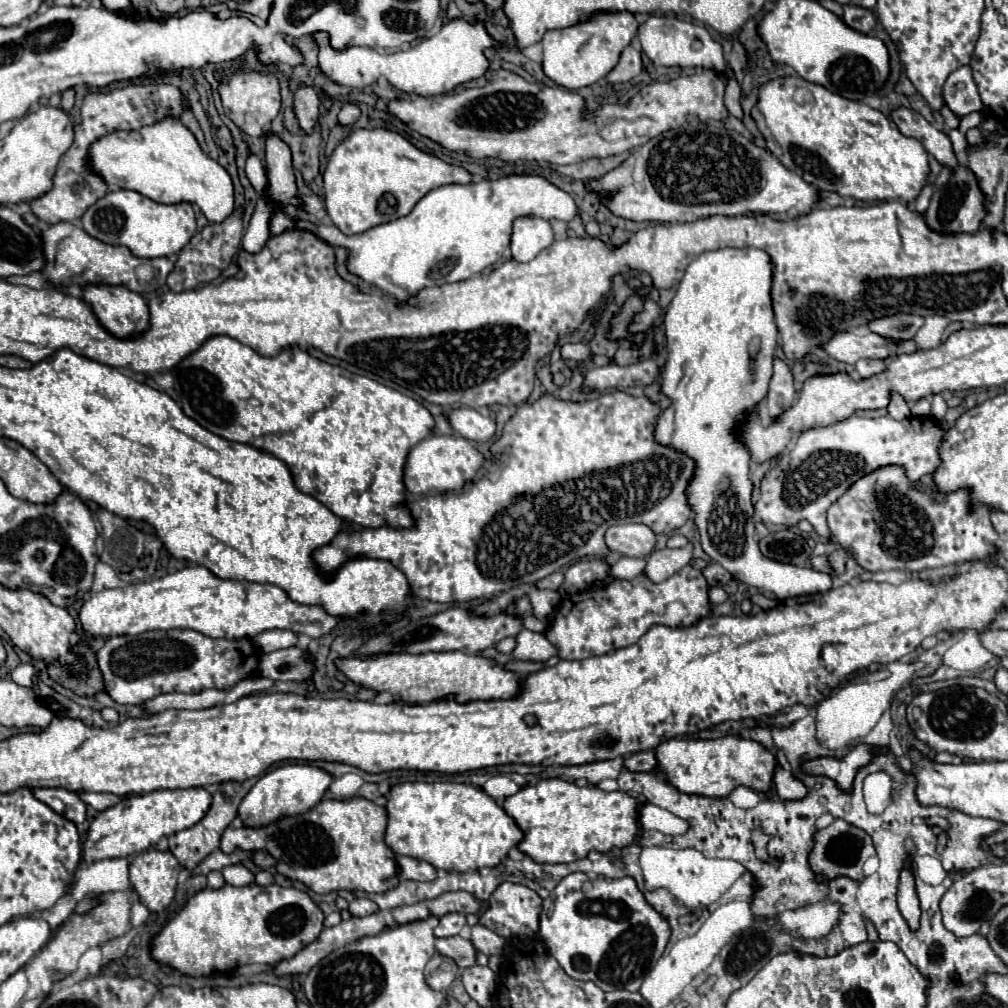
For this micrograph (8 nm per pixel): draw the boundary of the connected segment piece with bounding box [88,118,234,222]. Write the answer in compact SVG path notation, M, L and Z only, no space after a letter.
M164 118L152 126L142 126L140 130L132 130L132 132L106 134L104 138L96 140L90 146L88 166L92 166L92 170L96 170L96 174L100 174L100 178L104 178L108 186L116 184L118 188L140 192L154 202L198 204L210 222L224 222L224 218L228 218L228 214L232 214L234 210L234 186L232 186L230 174L216 160L208 158L202 152L194 134L180 122L180 118Z

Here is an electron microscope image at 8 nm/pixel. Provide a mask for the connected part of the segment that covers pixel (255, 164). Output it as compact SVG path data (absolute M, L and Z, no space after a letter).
M250 154L248 160L246 160L246 176L252 182L254 190L258 194L262 194L264 188L266 188L266 170L264 170L262 160L256 154Z

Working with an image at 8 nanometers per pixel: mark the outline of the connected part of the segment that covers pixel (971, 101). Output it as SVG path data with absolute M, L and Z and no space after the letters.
M960 66L956 72L952 72L944 84L944 102L950 106L954 114L960 118L980 110L986 112L976 88L976 82L972 78L970 66Z

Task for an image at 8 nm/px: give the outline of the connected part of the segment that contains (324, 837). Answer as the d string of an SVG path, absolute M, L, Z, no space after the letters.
M350 798L350 800L322 800L312 810L300 816L282 818L270 826L262 828L232 828L228 826L222 834L220 850L224 854L232 854L236 848L240 850L266 850L276 858L276 868L290 880L298 880L306 884L316 894L328 894L334 890L362 890L370 894L382 894L400 884L396 856L384 842L384 808L366 800L366 798Z

